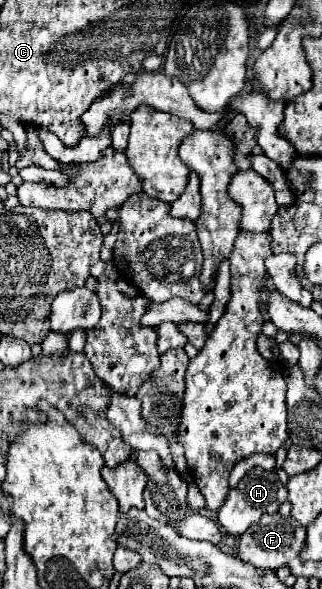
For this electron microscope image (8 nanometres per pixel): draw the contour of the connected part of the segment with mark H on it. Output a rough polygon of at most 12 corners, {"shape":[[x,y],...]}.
{"shape":[[248,470],[228,490],[218,522],[240,536],[278,512],[286,486],[276,472]]}

